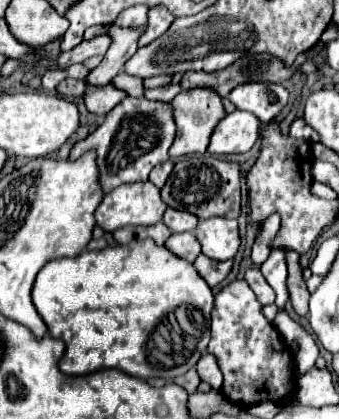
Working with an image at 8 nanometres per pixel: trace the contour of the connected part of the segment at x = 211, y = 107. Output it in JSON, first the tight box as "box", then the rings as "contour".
{"box":[169,89,225,159],"contour":[[[193,89],[193,91],[181,91],[171,103],[175,111],[177,137],[173,141],[173,147],[169,149],[169,155],[175,159],[183,155],[193,155],[193,153],[205,153],[215,125],[225,117],[225,109],[221,107],[221,97],[215,91]]]}

